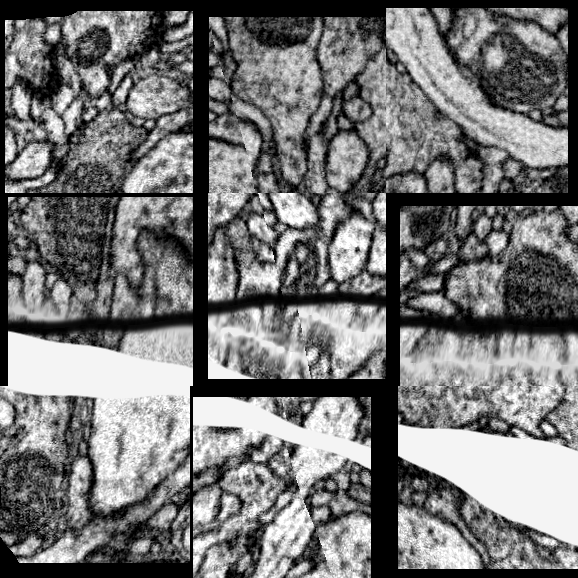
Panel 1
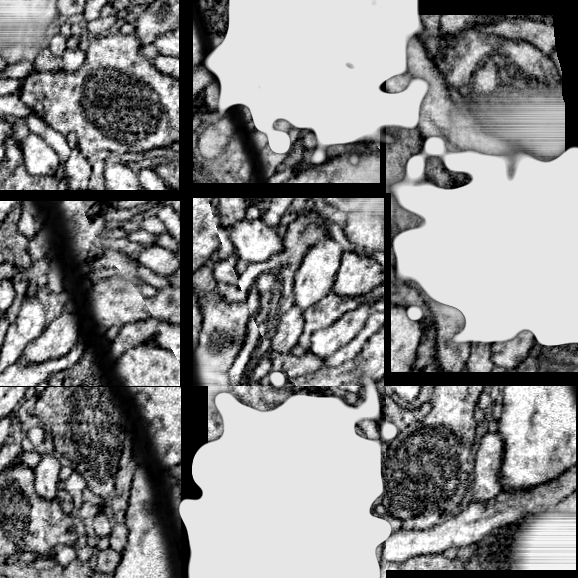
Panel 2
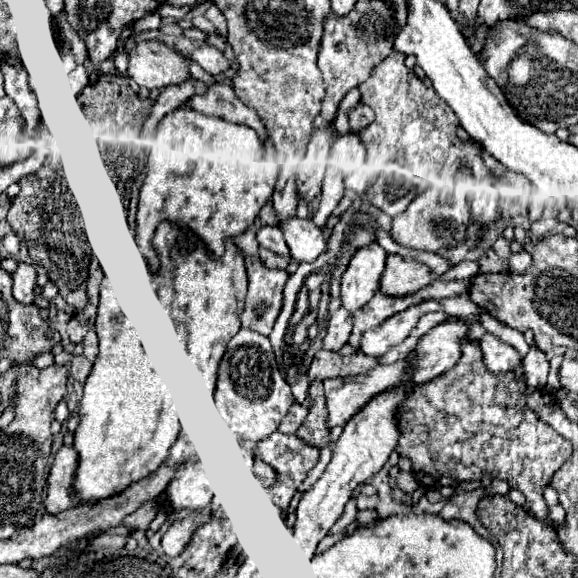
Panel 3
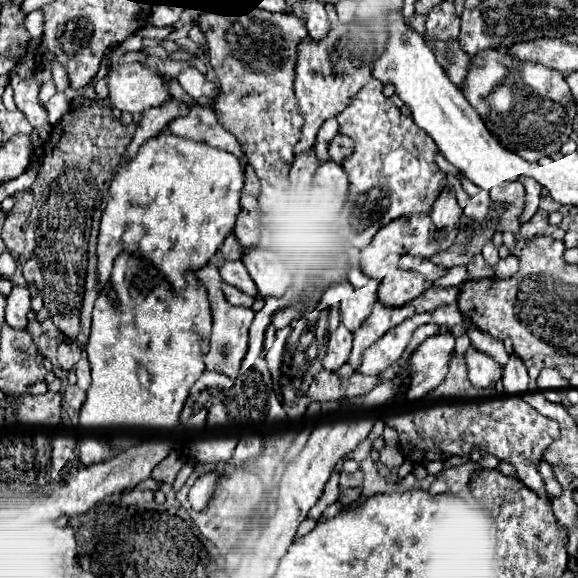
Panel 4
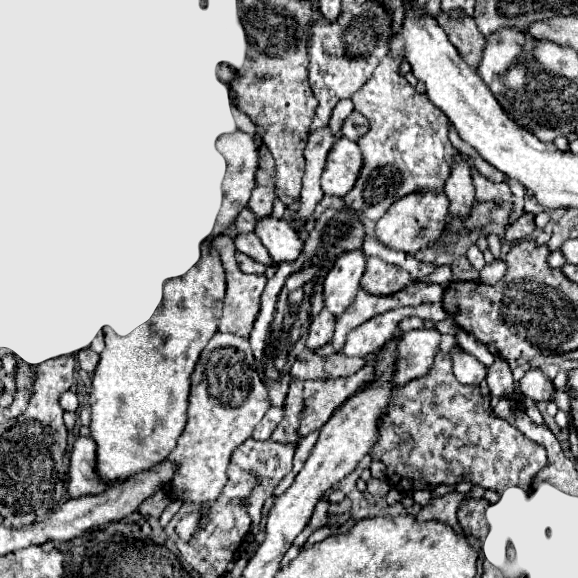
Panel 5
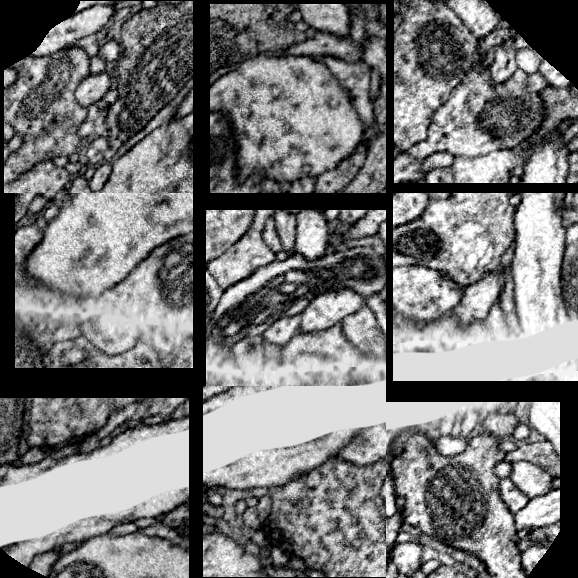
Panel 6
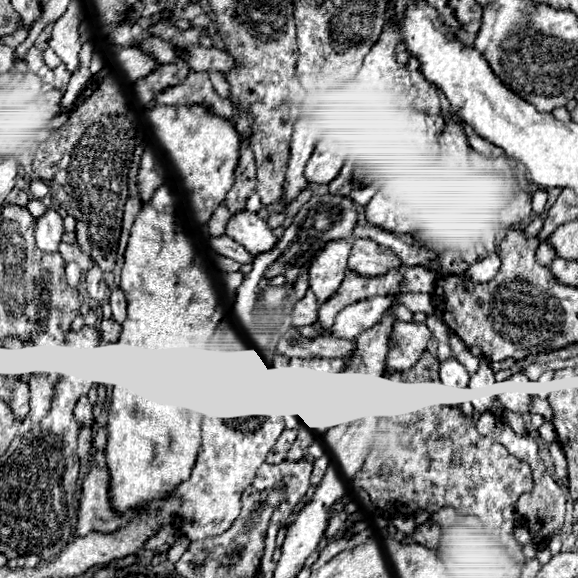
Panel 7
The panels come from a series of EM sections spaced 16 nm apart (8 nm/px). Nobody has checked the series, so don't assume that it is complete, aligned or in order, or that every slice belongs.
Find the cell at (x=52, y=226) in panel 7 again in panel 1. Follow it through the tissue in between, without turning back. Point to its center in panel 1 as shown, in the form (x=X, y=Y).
(x=34, y=280)

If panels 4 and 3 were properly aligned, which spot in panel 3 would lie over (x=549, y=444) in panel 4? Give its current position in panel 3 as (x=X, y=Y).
(x=560, y=467)

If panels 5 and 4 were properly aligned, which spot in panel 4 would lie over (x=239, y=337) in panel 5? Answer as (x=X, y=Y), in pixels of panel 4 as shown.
(x=227, y=376)

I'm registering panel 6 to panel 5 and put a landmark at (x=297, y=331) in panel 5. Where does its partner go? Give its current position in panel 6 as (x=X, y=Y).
(x=263, y=317)

